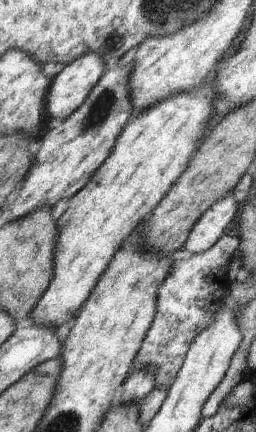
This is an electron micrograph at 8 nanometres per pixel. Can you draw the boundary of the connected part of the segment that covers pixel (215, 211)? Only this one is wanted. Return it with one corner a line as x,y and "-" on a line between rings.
233,193
217,200
198,219
184,243
184,250
198,254
206,252
226,232
228,224
239,214
240,204

